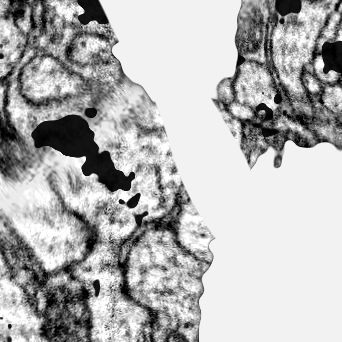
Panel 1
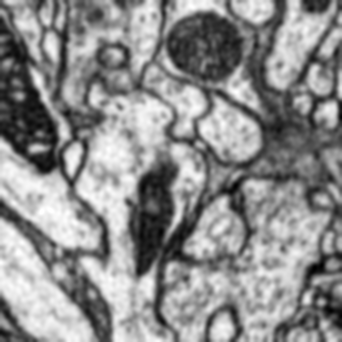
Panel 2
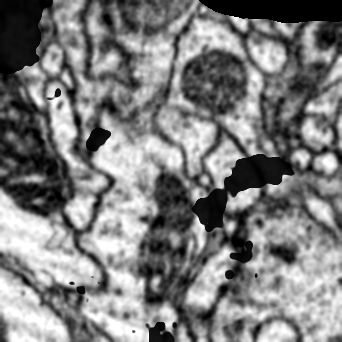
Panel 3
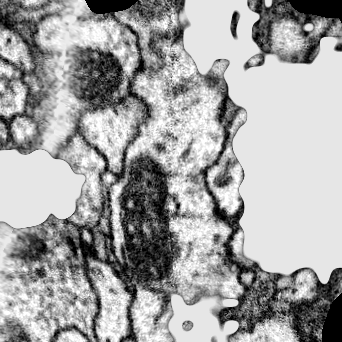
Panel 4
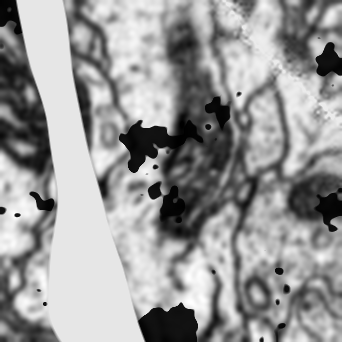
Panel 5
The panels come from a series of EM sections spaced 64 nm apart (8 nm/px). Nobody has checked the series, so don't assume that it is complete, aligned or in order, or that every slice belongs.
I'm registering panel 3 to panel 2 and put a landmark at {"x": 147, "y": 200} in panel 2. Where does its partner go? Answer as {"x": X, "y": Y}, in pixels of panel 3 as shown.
{"x": 157, "y": 247}

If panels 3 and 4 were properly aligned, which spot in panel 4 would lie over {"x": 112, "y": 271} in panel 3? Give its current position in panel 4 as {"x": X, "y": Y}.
{"x": 204, "y": 256}

